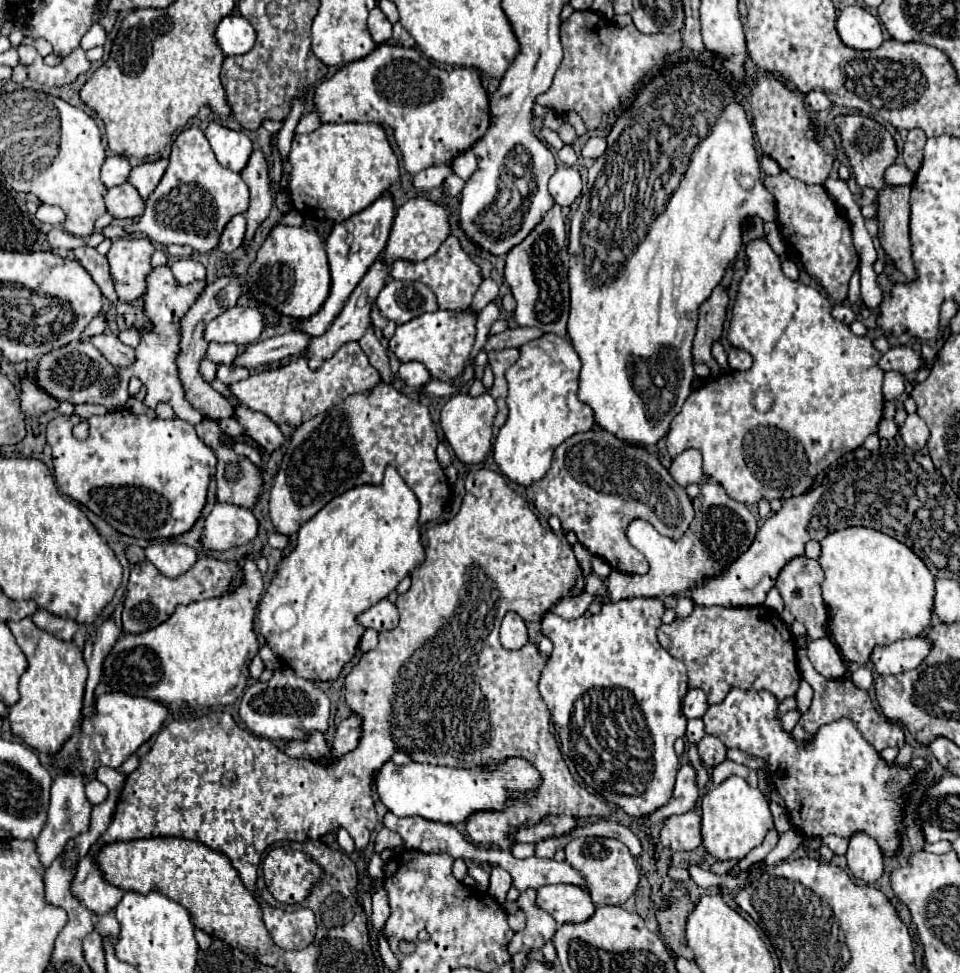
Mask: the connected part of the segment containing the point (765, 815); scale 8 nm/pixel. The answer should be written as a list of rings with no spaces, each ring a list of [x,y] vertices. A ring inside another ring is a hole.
[[[730,777],[702,797],[702,847],[720,861],[744,859],[774,827],[768,799],[742,777]]]

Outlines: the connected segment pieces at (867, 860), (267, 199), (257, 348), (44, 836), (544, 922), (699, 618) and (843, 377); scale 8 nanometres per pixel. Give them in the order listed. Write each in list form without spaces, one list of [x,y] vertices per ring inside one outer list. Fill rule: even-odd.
[[[866,833],[852,835],[846,851],[846,859],[852,875],[868,885],[878,881],[884,871],[884,855],[878,849],[878,843]]]
[[[252,151],[246,167],[240,171],[244,183],[250,189],[250,207],[244,213],[246,217],[246,239],[244,249],[248,249],[258,225],[268,217],[272,209],[272,193],[268,181],[268,163],[262,151]]]
[[[290,331],[290,333],[284,333],[284,335],[276,335],[276,337],[248,345],[246,351],[240,353],[234,359],[232,365],[254,369],[254,367],[260,367],[260,365],[266,365],[266,363],[290,359],[294,355],[304,353],[308,343],[310,343],[310,337],[306,333]]]
[[[56,773],[54,785],[52,785],[52,795],[50,795],[48,821],[36,839],[38,855],[40,855],[40,861],[44,867],[50,867],[50,861],[54,861],[54,857],[58,857],[58,853],[62,853],[62,845],[66,845],[66,841],[70,837],[76,837],[84,831],[88,831],[90,811],[92,811],[92,805],[86,801],[86,795],[84,795],[84,777],[76,775],[76,773]]]
[[[524,889],[518,897],[518,907],[526,913],[526,929],[514,933],[508,943],[508,953],[514,955],[518,951],[542,949],[548,939],[554,937],[554,929],[558,929],[556,921],[536,905],[536,891]]]
[[[694,607],[686,619],[658,629],[660,645],[688,669],[688,687],[700,687],[714,705],[732,687],[766,689],[780,701],[794,697],[800,683],[796,643],[778,613],[768,607]]]
[[[764,237],[748,241],[744,251],[748,257],[748,269],[738,283],[728,341],[734,347],[748,351],[754,363],[748,371],[722,373],[718,379],[712,379],[702,389],[694,391],[686,399],[682,411],[672,419],[666,435],[666,447],[670,457],[676,457],[682,449],[700,449],[704,457],[704,473],[716,479],[732,499],[750,505],[760,499],[790,499],[808,491],[818,483],[822,477],[820,473],[824,473],[830,463],[840,459],[844,453],[858,449],[868,435],[876,433],[884,407],[884,373],[878,365],[874,365],[882,353],[874,349],[872,339],[858,337],[848,329],[848,325],[834,321],[830,315],[832,303],[820,291],[804,285],[800,279],[788,279],[782,273],[778,255]],[[758,389],[772,391],[774,403],[770,413],[754,413],[752,397]],[[756,425],[768,425],[768,473],[764,479],[760,479],[746,461],[746,455],[754,455],[758,449],[756,439],[744,443],[748,431],[756,437]]]

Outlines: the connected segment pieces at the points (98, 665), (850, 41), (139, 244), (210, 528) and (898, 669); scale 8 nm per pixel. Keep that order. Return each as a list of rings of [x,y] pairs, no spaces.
[[[112,619],[104,621],[102,627],[86,641],[84,645],[84,661],[88,667],[88,679],[86,679],[86,693],[84,693],[84,709],[82,709],[82,717],[90,717],[94,715],[94,689],[102,679],[104,673],[104,659],[110,653],[110,649],[114,647],[116,639],[120,637],[120,629],[116,627],[116,623]]]
[[[846,7],[842,9],[838,21],[836,21],[838,35],[846,47],[852,49],[878,49],[882,45],[882,27],[880,21],[870,15],[862,7]]]
[[[124,237],[112,243],[108,251],[110,275],[122,303],[134,303],[142,297],[142,277],[152,269],[152,253],[154,245],[148,237]]]
[[[216,503],[212,513],[206,519],[202,545],[208,551],[226,551],[238,545],[244,545],[258,535],[258,521],[250,509]]]
[[[910,637],[890,645],[874,647],[870,661],[880,675],[898,675],[918,667],[926,653],[930,653],[930,643],[926,637]]]

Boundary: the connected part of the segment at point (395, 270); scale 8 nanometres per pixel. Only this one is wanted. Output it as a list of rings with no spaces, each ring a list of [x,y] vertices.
[[[450,235],[440,245],[440,249],[432,257],[428,257],[424,261],[412,263],[412,261],[406,261],[406,259],[396,259],[392,263],[390,275],[394,279],[412,279],[412,281],[420,281],[420,283],[428,285],[434,291],[436,299],[438,299],[438,307],[440,309],[452,309],[452,311],[470,307],[472,297],[474,297],[476,289],[482,283],[482,269],[480,269],[480,265],[472,261],[472,257],[462,249],[458,237],[454,237],[454,235]]]

